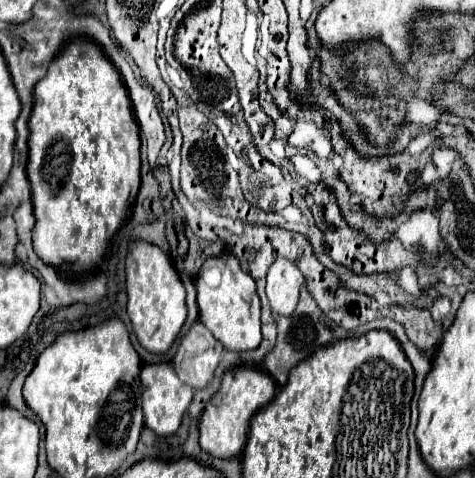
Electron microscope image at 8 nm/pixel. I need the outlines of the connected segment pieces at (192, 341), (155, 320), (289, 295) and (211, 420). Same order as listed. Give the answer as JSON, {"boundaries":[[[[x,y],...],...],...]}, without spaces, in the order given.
{"boundaries":[[[[197,319],[187,335],[181,339],[179,349],[173,357],[173,369],[193,389],[203,389],[219,365],[223,345],[207,331]]],[[[145,241],[129,243],[129,251],[125,257],[125,289],[127,313],[137,341],[151,353],[165,353],[187,319],[185,289],[169,255]]],[[[275,259],[267,273],[267,299],[273,315],[291,315],[299,301],[299,289],[305,283],[299,267],[289,259]]],[[[233,367],[225,371],[217,393],[205,405],[205,411],[199,419],[201,449],[219,459],[229,459],[233,455],[239,455],[247,443],[249,419],[253,417],[255,411],[265,407],[273,397],[275,397],[275,381],[269,373],[253,367]]]]}

